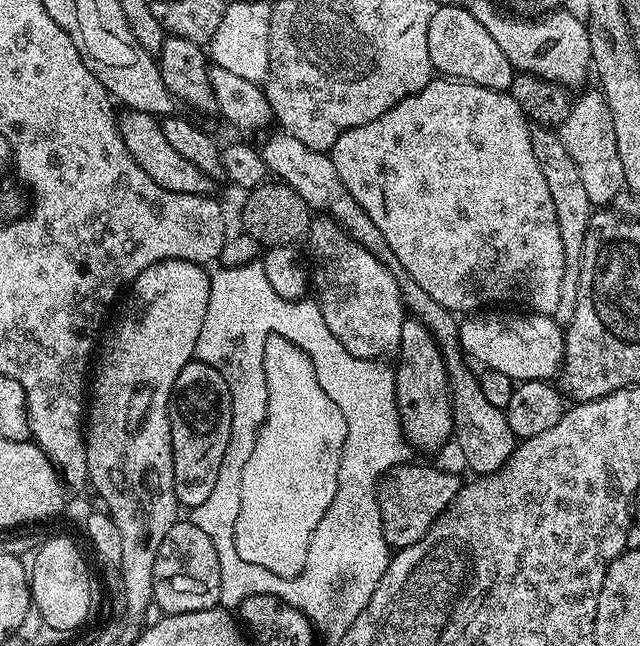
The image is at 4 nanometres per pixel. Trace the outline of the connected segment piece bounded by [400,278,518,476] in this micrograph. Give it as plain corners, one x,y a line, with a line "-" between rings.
400,280
400,297
404,299
405,309
430,329
442,350
442,358
448,371
448,391
452,393
454,444
456,440
465,462
473,468
476,476
489,476
508,461
518,443
518,437
510,430
507,411
498,406
490,406
489,400
483,396
480,389
477,373
468,369
469,361
460,347
460,326
457,317
438,302
434,302
434,298
430,298
430,294
426,294
426,290
422,290
422,286
418,286
418,282
413,280

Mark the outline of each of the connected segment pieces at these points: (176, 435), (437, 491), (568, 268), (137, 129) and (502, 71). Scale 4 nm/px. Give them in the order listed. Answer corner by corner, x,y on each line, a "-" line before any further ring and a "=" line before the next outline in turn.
193,358
189,364
182,366
182,374
178,374
178,378
174,382
172,401
168,403
168,417
170,418
170,438
172,439
172,457
174,458
176,503
181,509
191,510
202,506
202,502
206,502
206,498
210,498
210,490
214,490
214,482
218,482
218,470
228,459
228,443
232,433
232,399
230,398
230,386
226,382
226,378
222,378
222,374
218,374
218,370
214,370
214,366
206,366
201,360
=
409,462
393,468
378,489
382,534
389,549
399,550
421,540
439,520
440,515
452,505
461,487
462,480
454,473
431,468
428,464
=
539,126
532,128
530,146
534,146
534,158
542,170
542,178
546,178
546,187
550,189
550,198
554,200
554,210
558,218
558,234
562,234
562,254
564,255
564,273
562,274
562,295
558,301
558,310
554,317
557,324
567,326
574,318
574,306
578,302
578,274
580,273
580,259
582,258
582,242
586,240
586,230
592,217
594,206
590,198
586,198
586,190
582,186
582,178
578,175
578,166
574,166
574,158
562,146
559,131
=
124,110
119,113
118,123
122,142
126,142
126,150
136,159
142,171
158,186
170,190
174,194
194,194
195,196
212,196
215,193
217,181
208,176
194,162
186,162
182,154
178,154
170,147
170,142
166,142
166,134
162,134
160,120
157,117
145,112
133,112
=
441,3
430,18
426,34
426,46
430,46
430,62
441,77
453,80
465,80
467,84
486,86
490,90
508,92
512,86
514,70
502,54
498,42
490,38
490,33
474,14
458,6
446,6

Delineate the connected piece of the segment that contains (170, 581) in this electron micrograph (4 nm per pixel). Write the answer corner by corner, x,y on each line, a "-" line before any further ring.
180,518
174,526
170,526
170,534
162,538
162,546
158,546
158,558
154,558
154,594
152,599
155,607
164,614
174,612
193,612
215,608
220,602
220,587
222,574
218,562
218,550
214,550
214,542
198,526
194,526
191,519

